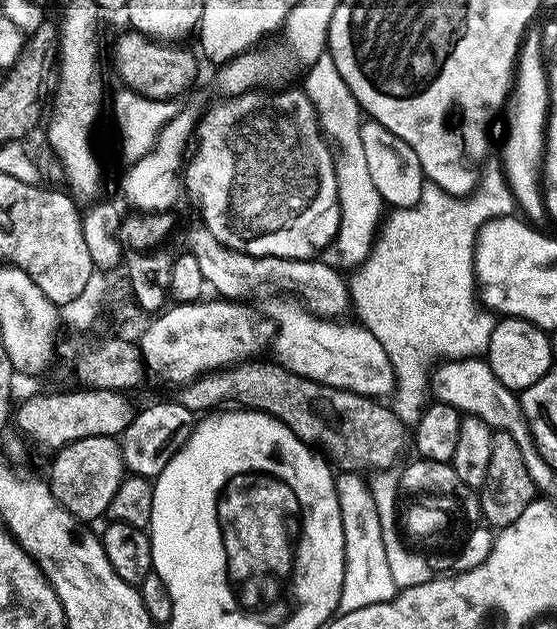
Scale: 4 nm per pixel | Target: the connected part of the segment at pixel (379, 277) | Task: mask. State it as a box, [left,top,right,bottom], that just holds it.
[347,183,507,428]

